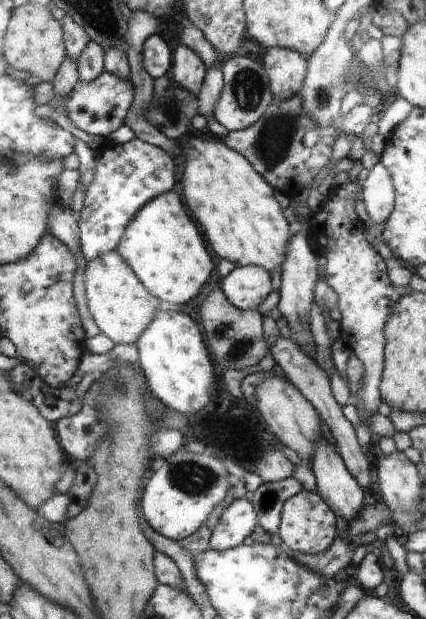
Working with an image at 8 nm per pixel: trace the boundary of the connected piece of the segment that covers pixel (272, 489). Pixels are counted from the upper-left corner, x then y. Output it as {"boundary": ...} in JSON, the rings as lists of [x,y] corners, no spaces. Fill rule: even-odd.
{"boundary":[[[294,477],[264,482],[249,494],[258,523],[271,535],[279,533],[283,504],[303,489]]]}

